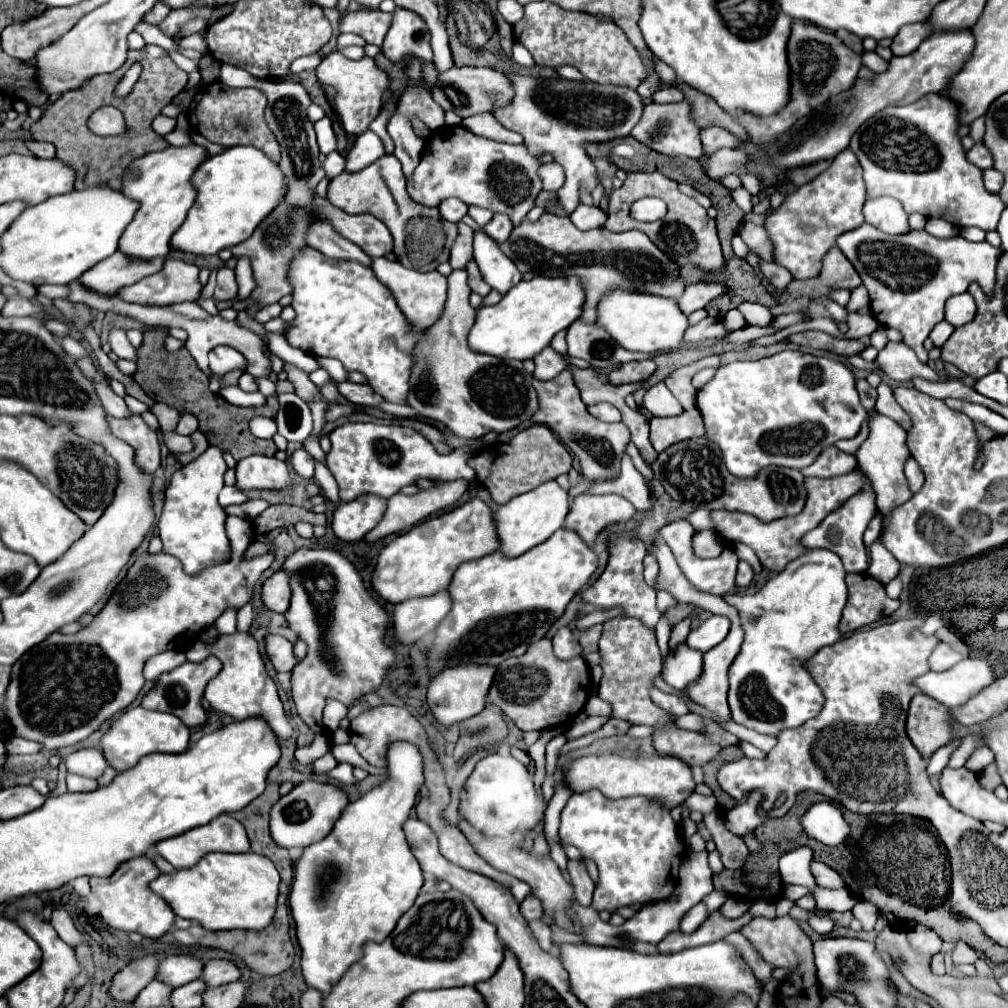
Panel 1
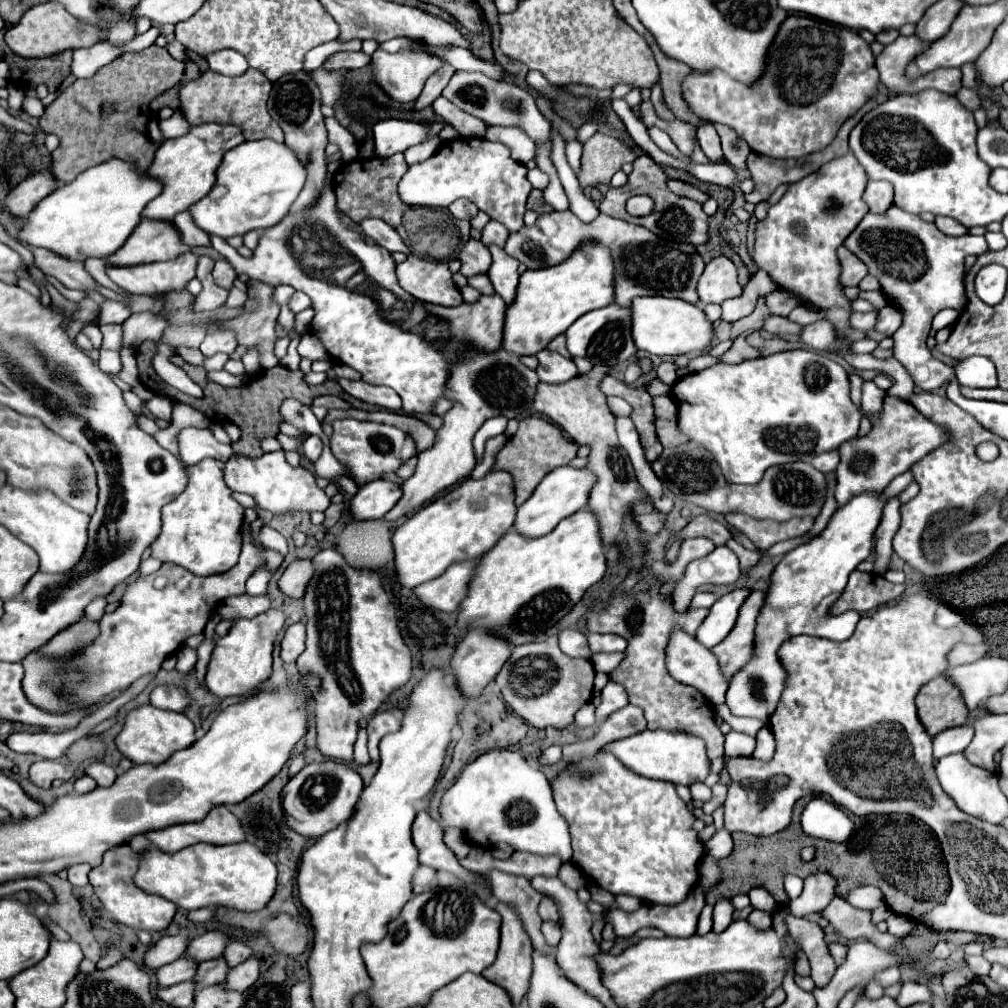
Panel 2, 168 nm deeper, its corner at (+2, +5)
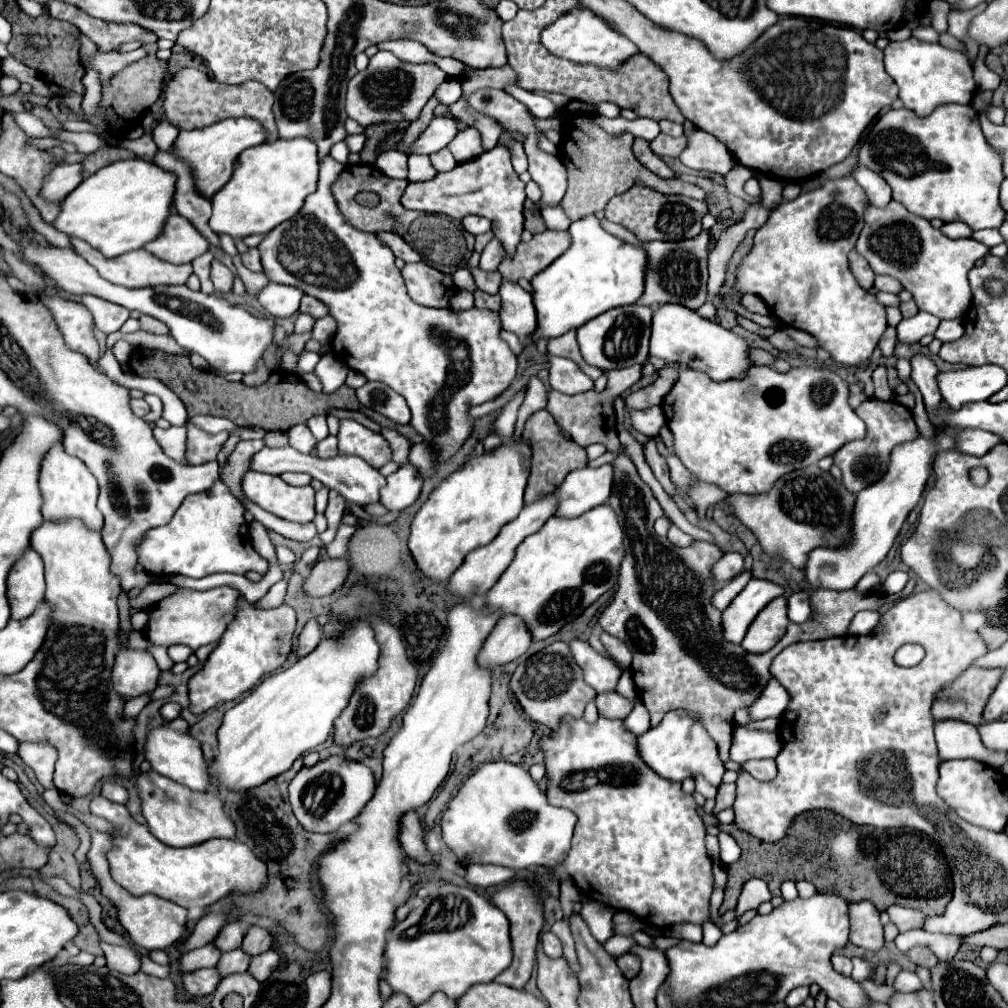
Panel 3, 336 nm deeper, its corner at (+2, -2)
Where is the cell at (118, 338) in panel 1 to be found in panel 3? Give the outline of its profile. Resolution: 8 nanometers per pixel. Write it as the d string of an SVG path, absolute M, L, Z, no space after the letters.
M82 295L82 303L92 311L94 321L96 321L96 329L100 329L104 333L118 331L124 325L124 321L130 317L128 309L124 309L122 305L104 301L100 297Z

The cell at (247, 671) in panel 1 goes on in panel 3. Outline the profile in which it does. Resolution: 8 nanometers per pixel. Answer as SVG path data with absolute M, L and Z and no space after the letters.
M242 599L234 621L228 625L224 637L208 655L204 667L188 681L190 711L200 715L218 703L234 701L242 693L250 691L264 673L272 673L282 667L292 651L292 637L296 631L296 611L288 605L274 609L258 609Z

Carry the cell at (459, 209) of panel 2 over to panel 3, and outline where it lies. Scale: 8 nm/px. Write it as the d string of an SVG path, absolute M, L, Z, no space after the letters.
M468 215L462 219L462 225L468 233L472 235L482 235L486 231L490 231L490 221L484 217L476 217L476 215Z

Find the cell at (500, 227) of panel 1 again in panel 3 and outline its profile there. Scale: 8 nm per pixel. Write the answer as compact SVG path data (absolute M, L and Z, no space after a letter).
M492 239L492 241L486 245L486 249L482 251L480 269L484 269L484 271L496 271L502 259L504 259L504 249L500 247L500 241L498 241L498 239Z

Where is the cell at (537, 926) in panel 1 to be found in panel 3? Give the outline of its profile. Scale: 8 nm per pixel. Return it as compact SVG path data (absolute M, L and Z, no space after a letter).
M550 931L542 935L542 949L552 959L556 959L556 957L562 955L562 943L560 943L560 939L554 933L550 933Z

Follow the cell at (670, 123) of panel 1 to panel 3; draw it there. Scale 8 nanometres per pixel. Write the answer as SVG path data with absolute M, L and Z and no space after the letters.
M660 133L652 143L650 143L652 151L656 155L662 155L662 157L680 157L682 149L686 147L686 137L668 137L664 133Z

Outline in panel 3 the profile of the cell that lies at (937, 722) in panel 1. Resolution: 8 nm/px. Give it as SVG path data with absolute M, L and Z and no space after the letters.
M970 667L960 679L944 687L932 705L932 715L940 719L960 719L972 725L982 723L982 711L988 697L996 689L1002 677L1002 669Z

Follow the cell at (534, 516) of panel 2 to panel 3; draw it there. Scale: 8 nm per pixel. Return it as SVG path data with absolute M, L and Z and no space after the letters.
M606 463L602 467L586 467L586 469L578 469L568 473L568 477L564 479L564 483L556 489L558 491L558 513L560 517L578 517L586 511L590 511L596 505L602 505L608 501L610 493L612 493L612 463Z

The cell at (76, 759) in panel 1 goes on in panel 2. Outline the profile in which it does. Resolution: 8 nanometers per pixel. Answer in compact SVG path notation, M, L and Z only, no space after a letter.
M94 760L90 766L86 766L86 774L92 776L98 786L110 786L116 780L116 770L100 760Z

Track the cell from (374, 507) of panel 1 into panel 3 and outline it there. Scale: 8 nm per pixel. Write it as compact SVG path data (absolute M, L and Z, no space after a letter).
M410 463L400 465L396 473L388 475L388 485L380 491L380 503L388 509L388 511L402 511L406 507L410 507L422 489L422 475L416 471L416 467L412 467Z

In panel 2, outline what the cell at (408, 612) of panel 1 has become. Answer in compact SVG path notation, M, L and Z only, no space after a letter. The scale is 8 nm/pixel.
M466 560L450 566L442 576L424 582L414 588L416 598L434 610L440 612L456 612L462 598L466 596L468 580L476 568L478 560Z

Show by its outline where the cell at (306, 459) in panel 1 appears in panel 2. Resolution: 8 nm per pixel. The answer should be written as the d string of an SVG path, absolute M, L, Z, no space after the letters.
M308 436L304 446L302 446L302 452L304 456L310 460L310 462L316 462L316 458L320 458L320 452L322 452L322 442L318 436Z

